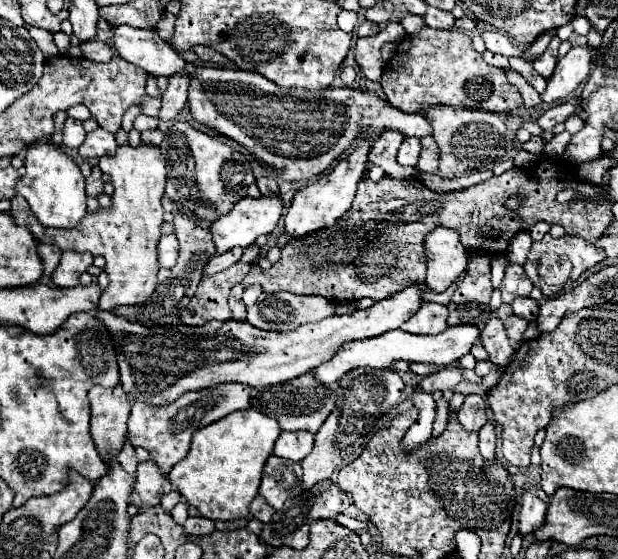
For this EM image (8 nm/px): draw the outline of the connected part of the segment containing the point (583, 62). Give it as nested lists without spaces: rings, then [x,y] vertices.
[[[583,44],[583,46],[573,46],[563,58],[559,58],[553,76],[547,80],[547,90],[541,94],[543,102],[551,104],[575,92],[579,84],[587,78],[595,56],[597,48]]]

